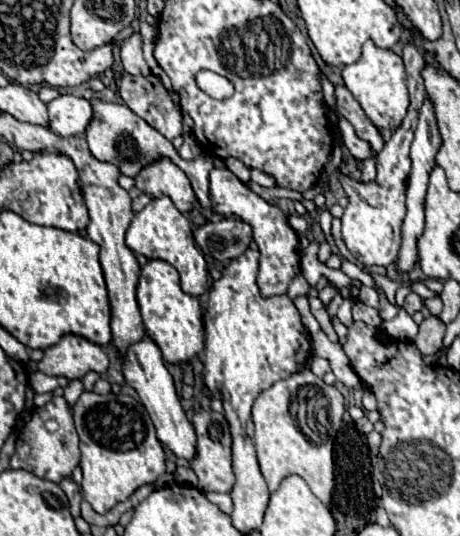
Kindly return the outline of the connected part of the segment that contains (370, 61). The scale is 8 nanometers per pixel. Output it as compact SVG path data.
M368 40L362 48L362 58L342 70L344 86L354 94L354 98L364 108L366 116L378 126L378 130L394 130L406 116L408 110L408 90L406 90L406 72L404 62L392 50L378 48Z

